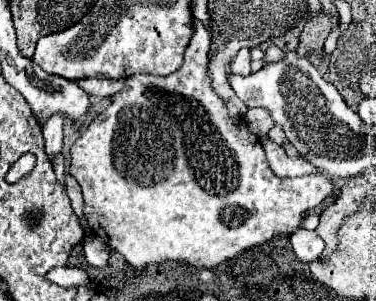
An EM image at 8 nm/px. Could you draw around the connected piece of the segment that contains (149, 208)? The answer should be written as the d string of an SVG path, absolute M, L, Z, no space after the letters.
M195 21L181 69L167 77L127 77L125 87L111 97L111 105L91 121L71 147L69 173L83 191L87 225L93 235L121 253L135 269L163 261L217 267L275 235L295 233L305 213L335 191L335 183L323 173L287 179L273 175L259 139L247 129L243 119L229 115L227 105L211 87L207 73L209 45L211 33Z

